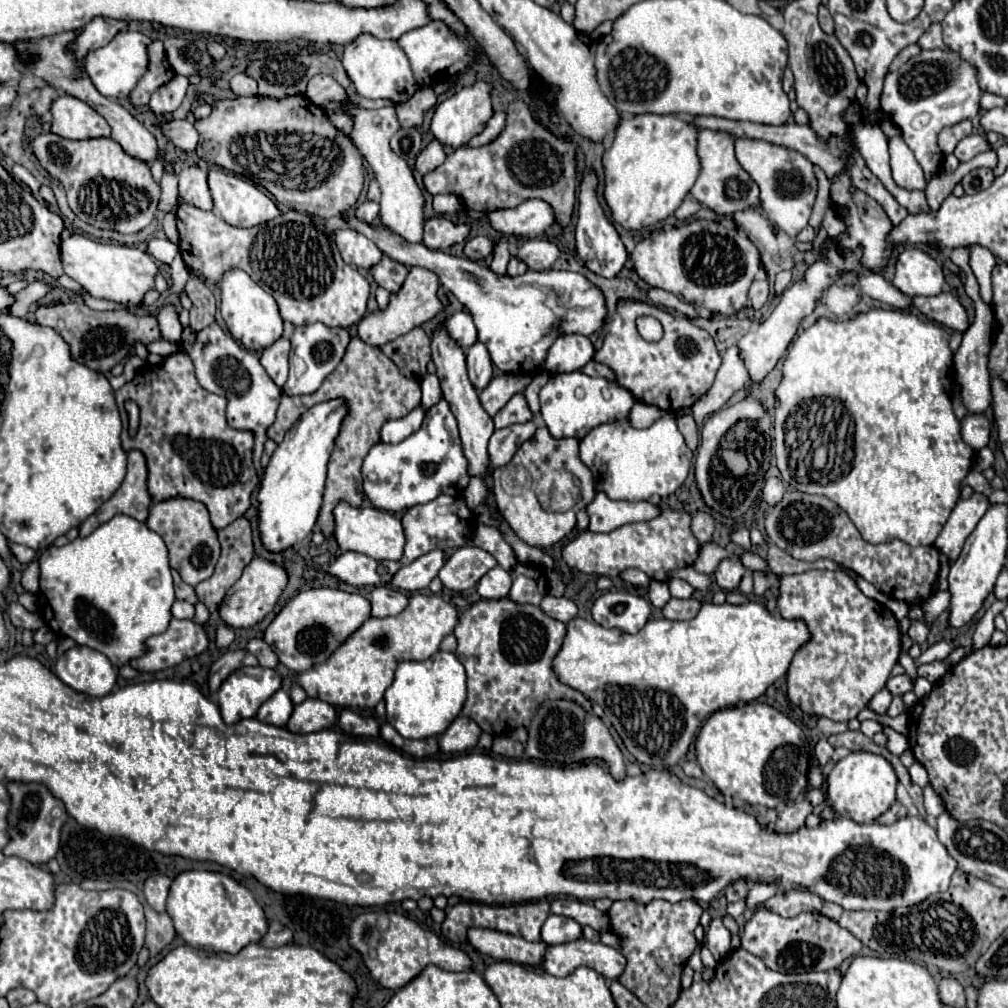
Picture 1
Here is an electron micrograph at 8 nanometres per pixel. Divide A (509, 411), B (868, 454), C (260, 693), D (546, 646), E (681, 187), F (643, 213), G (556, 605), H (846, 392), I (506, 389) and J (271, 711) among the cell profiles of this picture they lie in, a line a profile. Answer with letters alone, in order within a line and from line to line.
A
B H
C
D
E F
G
I
J

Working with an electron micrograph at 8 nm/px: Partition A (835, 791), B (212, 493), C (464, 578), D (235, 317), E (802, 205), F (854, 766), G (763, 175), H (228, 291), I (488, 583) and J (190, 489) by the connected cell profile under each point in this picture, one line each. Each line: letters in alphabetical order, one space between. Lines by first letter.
A F
B J
C
D H
E G
I

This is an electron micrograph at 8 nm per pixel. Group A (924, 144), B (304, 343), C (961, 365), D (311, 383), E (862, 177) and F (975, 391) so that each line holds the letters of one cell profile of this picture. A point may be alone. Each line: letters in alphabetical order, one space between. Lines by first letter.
A
B D
C F
E

